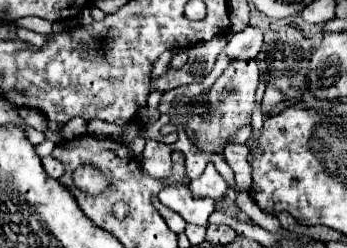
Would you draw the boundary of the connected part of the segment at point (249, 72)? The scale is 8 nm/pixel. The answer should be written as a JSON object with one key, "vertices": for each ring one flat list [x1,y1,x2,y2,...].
{"vertices":[[235,59,231,61,231,65,223,71,223,75,215,81,215,85,209,89,207,97,205,97,205,107,213,109,215,113,209,113,209,115,193,115,193,113,185,113,185,111,191,111,193,107,191,105,183,105,179,109,175,109,173,105,169,107,169,115,171,115,171,123,181,127,183,123,189,125,197,137,199,137,199,143,195,143,201,151,205,153,217,153,217,155,223,155,223,149,227,147,225,139,229,135,233,135,239,127,243,125,249,125,251,123,251,111,253,111,253,105,255,105,255,89,257,89,257,83,259,83,259,69,257,69,257,61,251,59,251,61,243,61,243,59]]}

